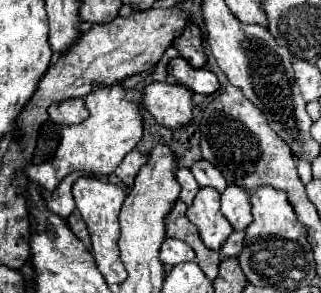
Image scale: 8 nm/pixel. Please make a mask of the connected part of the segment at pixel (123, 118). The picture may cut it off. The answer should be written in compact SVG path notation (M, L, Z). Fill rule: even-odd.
M119 84L95 88L95 92L85 98L85 106L89 110L89 118L83 120L77 126L63 126L61 140L59 140L55 154L41 164L29 164L25 168L25 176L31 182L45 188L45 190L41 190L45 206L63 220L69 218L69 212L75 210L75 200L73 200L73 194L71 194L73 182L81 174L95 174L95 176L107 178L121 164L123 156L129 150L133 150L135 144L143 136L139 106L125 98L125 90ZM73 172L81 172L81 174L73 174ZM65 176L67 176L67 180L61 182Z

